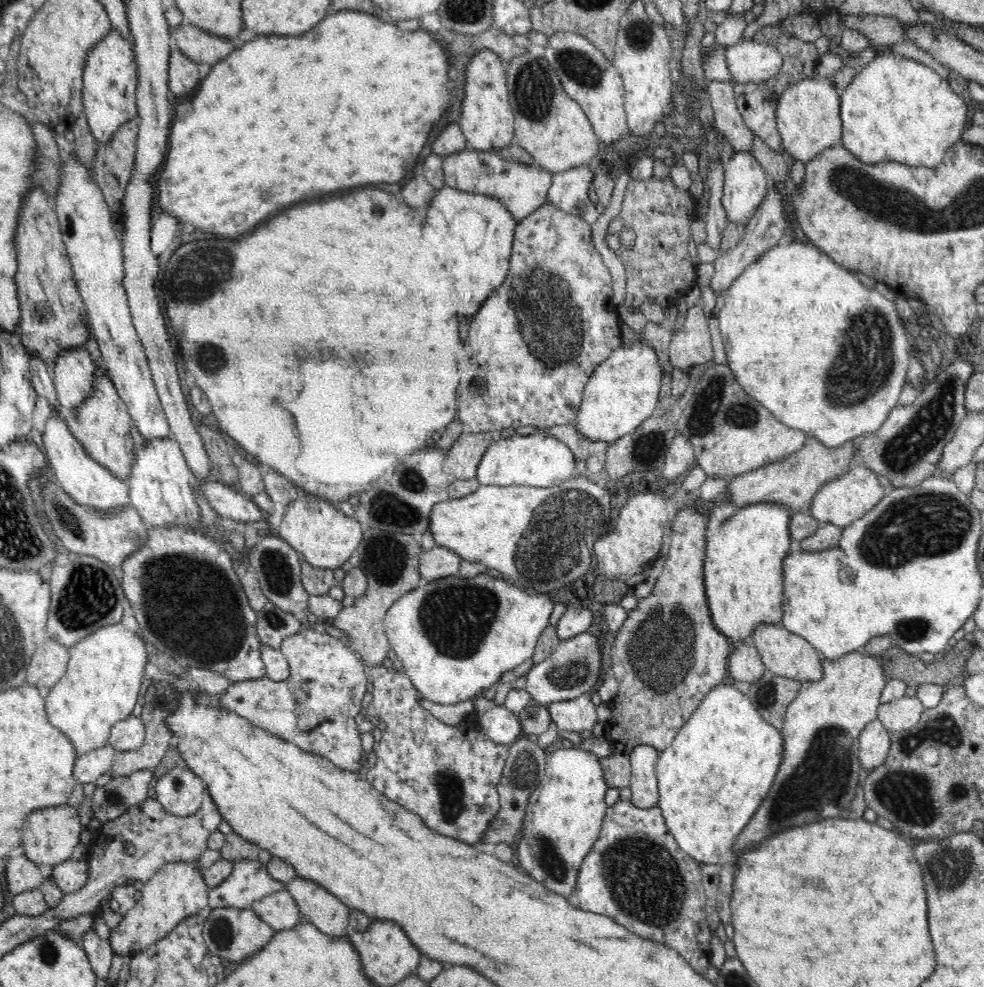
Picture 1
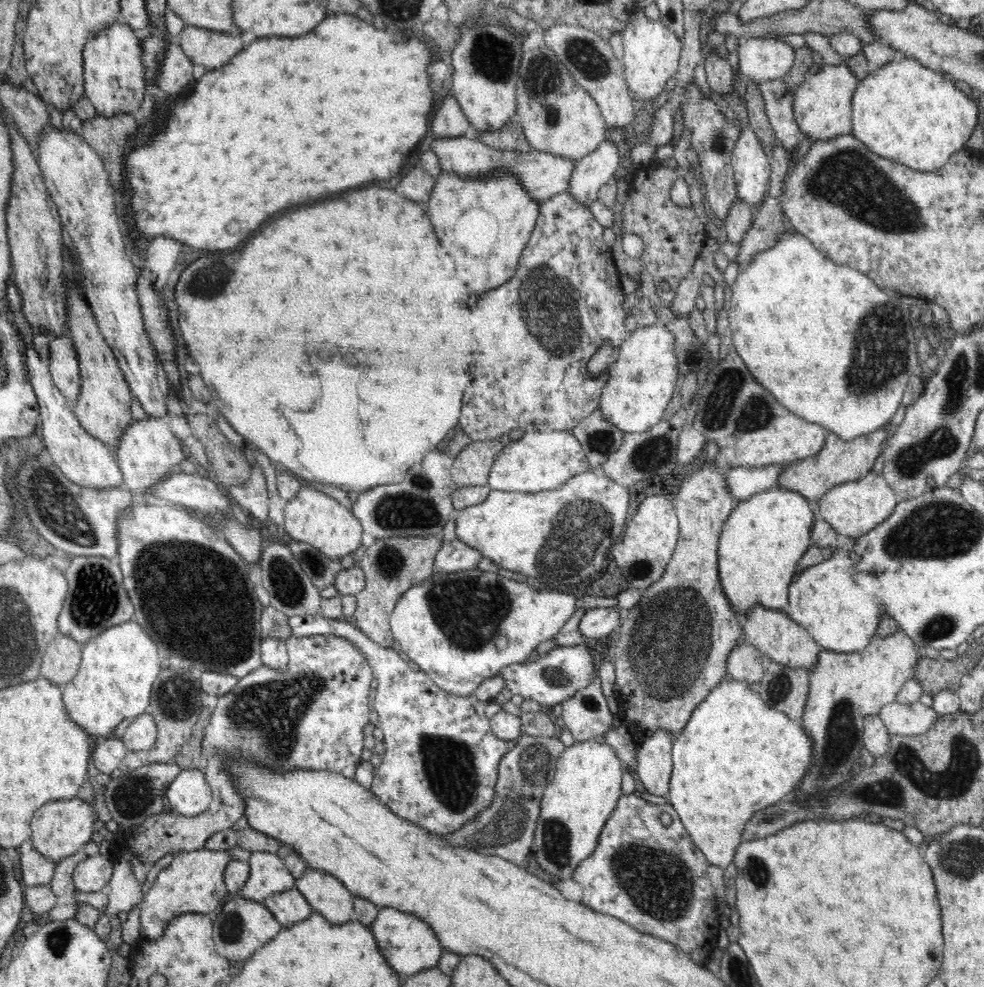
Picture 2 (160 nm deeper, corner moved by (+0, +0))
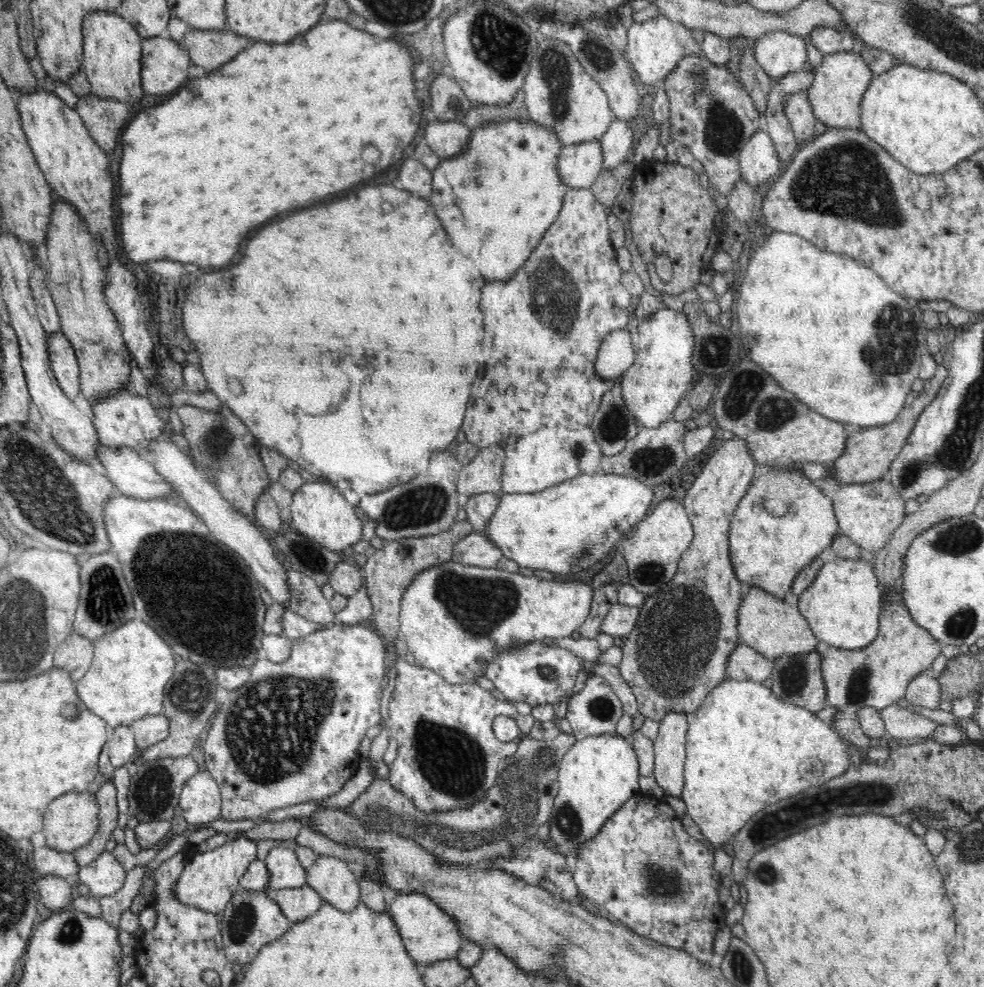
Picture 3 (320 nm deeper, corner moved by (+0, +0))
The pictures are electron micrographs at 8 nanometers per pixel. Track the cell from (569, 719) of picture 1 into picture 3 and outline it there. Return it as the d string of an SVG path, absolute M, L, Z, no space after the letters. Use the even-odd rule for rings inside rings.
M591 675L584 688L568 701L565 715L575 740L616 732L622 716L622 702L608 682L598 675Z

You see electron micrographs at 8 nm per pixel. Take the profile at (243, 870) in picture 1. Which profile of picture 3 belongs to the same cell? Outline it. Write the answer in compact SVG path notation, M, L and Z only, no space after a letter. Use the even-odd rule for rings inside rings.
M274 847L267 852L264 863L270 880L262 890L271 893L274 890L296 888L306 884L306 870L298 861L294 848Z

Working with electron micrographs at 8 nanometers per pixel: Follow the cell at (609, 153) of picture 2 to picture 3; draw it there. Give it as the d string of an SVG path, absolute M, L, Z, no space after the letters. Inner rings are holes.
M615 118L600 138L602 155L604 155L602 170L613 170L624 162L632 148L632 142L634 142L634 132L628 121Z

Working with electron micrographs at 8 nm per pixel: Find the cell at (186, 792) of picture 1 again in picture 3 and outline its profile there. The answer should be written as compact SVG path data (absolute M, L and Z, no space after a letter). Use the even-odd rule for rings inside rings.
M198 771L184 782L179 806L189 824L200 825L219 819L223 808L220 787L208 771Z

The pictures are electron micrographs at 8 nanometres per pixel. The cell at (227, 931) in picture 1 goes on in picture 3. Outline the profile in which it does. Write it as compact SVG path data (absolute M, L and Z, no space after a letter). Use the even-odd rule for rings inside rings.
M240 888L228 902L222 920L221 936L224 954L229 961L246 967L250 960L256 958L260 949L283 936L293 925L280 909L280 905L270 898L270 892L249 891Z

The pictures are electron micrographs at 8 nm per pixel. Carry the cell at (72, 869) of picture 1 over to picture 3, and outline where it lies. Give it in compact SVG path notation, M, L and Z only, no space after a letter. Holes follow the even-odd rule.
M104 851L78 870L77 878L96 899L110 896L124 886L126 871L113 853Z

